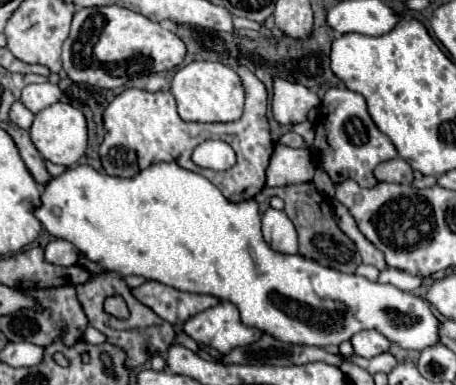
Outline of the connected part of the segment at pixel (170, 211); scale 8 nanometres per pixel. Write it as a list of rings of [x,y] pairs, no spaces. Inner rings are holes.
[[[157,163],[153,167],[147,167],[145,171],[141,171],[139,175],[135,175],[133,179],[117,179],[111,175],[103,175],[99,171],[95,171],[89,165],[77,165],[77,167],[69,167],[61,177],[53,177],[47,187],[41,193],[41,207],[35,209],[35,217],[43,223],[43,227],[59,239],[67,239],[71,241],[87,259],[103,265],[109,271],[117,271],[121,275],[141,275],[145,279],[153,279],[159,281],[163,285],[175,287],[179,291],[187,291],[187,293],[197,293],[197,295],[213,295],[221,301],[229,301],[233,303],[239,313],[241,313],[241,323],[247,327],[255,327],[263,333],[273,335],[275,339],[283,341],[283,343],[293,343],[293,345],[303,345],[303,347],[329,347],[329,345],[341,345],[343,341],[349,341],[355,333],[363,331],[363,329],[375,329],[381,335],[385,335],[391,343],[401,345],[403,349],[415,349],[415,351],[423,351],[425,347],[431,347],[433,343],[437,343],[437,323],[439,319],[431,313],[431,307],[425,303],[425,299],[401,291],[393,285],[381,285],[381,283],[373,283],[367,281],[365,277],[359,275],[347,275],[347,273],[337,273],[329,267],[321,267],[317,261],[305,259],[301,255],[285,255],[279,251],[273,251],[267,241],[261,235],[261,217],[259,217],[259,205],[249,199],[249,201],[241,201],[241,203],[231,203],[223,197],[223,193],[211,183],[207,181],[203,175],[181,169],[177,163]]]

